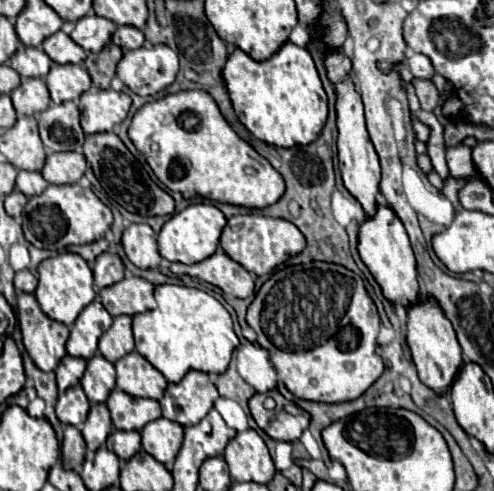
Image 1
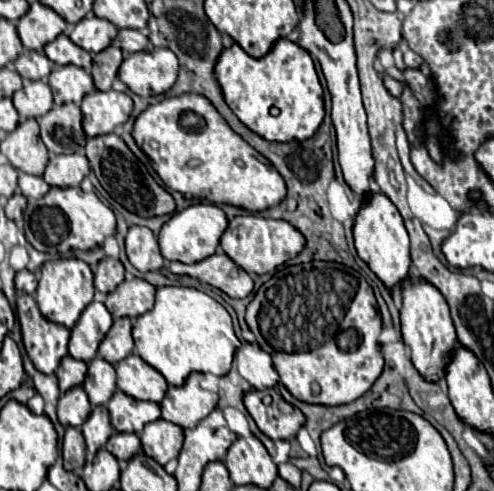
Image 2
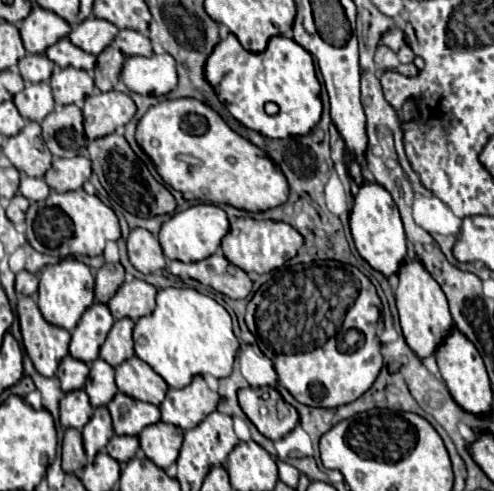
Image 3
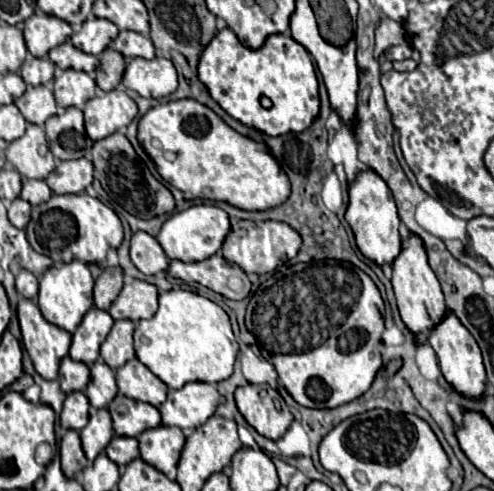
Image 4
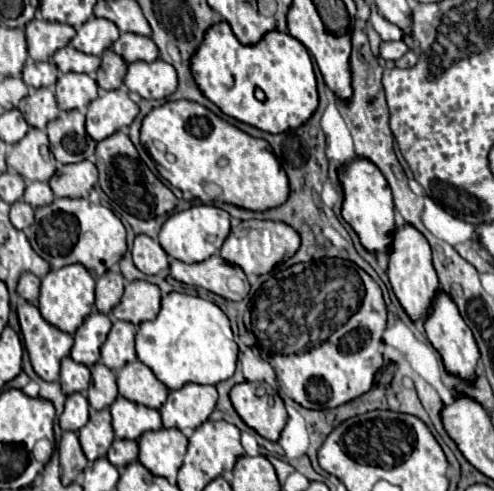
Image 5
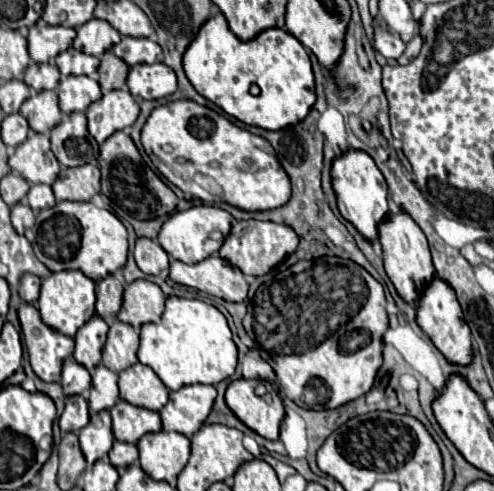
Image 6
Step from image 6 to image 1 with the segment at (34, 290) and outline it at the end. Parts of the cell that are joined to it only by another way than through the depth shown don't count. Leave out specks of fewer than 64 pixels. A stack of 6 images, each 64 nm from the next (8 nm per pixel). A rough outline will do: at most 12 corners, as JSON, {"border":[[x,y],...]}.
{"border":[[30,270],[16,272],[14,288],[32,294],[38,280]]}

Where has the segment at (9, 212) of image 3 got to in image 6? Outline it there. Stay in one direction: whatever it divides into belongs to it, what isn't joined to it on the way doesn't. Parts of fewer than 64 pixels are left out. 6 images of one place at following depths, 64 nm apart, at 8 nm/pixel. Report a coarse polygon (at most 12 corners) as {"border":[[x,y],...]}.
{"border":[[26,202],[14,204],[10,218],[18,234],[34,224]]}

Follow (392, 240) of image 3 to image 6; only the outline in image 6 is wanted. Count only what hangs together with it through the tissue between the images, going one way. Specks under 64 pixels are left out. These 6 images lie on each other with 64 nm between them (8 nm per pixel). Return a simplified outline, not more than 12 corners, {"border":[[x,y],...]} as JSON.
{"border":[[366,152],[332,164],[344,220],[368,242],[390,216],[388,184]]}

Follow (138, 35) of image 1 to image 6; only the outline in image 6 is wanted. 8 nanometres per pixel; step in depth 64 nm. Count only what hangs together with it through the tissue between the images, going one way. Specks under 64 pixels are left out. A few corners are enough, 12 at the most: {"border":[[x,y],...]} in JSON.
{"border":[[122,36],[112,52],[128,66],[154,64],[162,48],[150,38]]}

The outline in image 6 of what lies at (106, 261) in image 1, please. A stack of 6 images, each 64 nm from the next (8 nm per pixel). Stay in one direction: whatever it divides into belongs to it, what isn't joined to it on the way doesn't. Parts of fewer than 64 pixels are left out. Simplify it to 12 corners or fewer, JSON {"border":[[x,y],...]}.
{"border":[[110,274],[96,284],[96,314],[116,316],[124,284]]}

